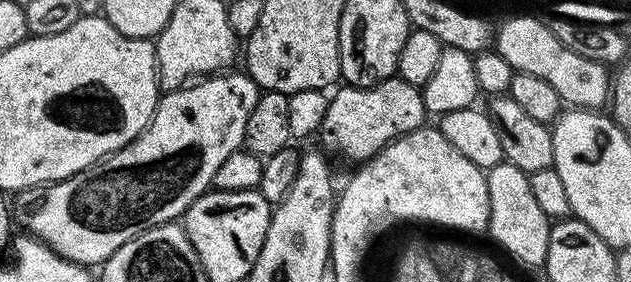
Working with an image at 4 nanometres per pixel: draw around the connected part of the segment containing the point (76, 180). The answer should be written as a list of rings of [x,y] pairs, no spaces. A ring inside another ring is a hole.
[[[224,70],[219,74],[212,74],[207,78],[197,79],[187,86],[165,91],[156,102],[156,113],[152,115],[152,121],[148,123],[147,128],[142,130],[142,134],[138,134],[138,138],[134,138],[134,142],[122,146],[122,150],[112,153],[111,156],[104,157],[99,164],[92,165],[85,172],[79,172],[65,180],[57,180],[56,183],[49,184],[43,189],[44,197],[41,198],[40,204],[34,205],[28,212],[27,231],[35,236],[37,240],[41,240],[47,248],[53,248],[63,260],[69,260],[75,264],[85,266],[93,266],[92,264],[100,266],[103,265],[105,260],[109,260],[118,249],[126,246],[126,242],[130,242],[136,236],[149,232],[150,229],[159,224],[171,224],[179,221],[183,217],[184,211],[203,192],[207,192],[212,188],[212,179],[214,178],[214,173],[218,170],[218,166],[222,166],[222,162],[226,162],[226,158],[230,158],[230,154],[241,151],[244,135],[246,134],[246,118],[250,118],[250,110],[254,110],[262,90],[248,77],[247,71],[232,71]]]

